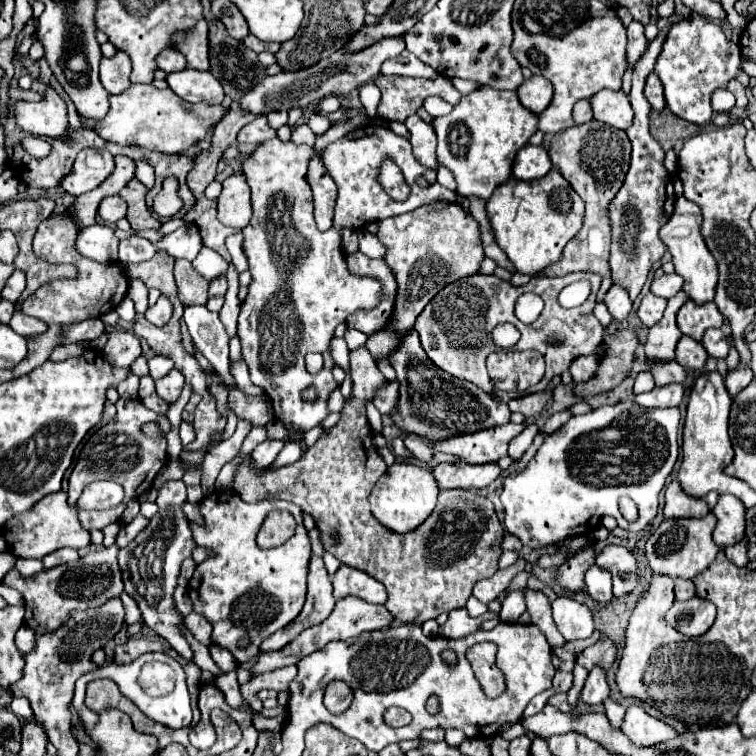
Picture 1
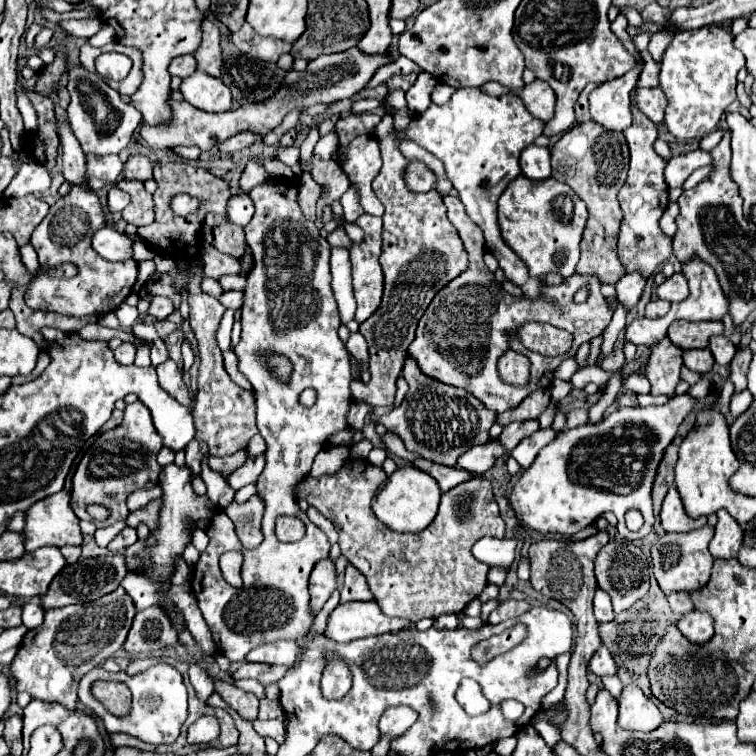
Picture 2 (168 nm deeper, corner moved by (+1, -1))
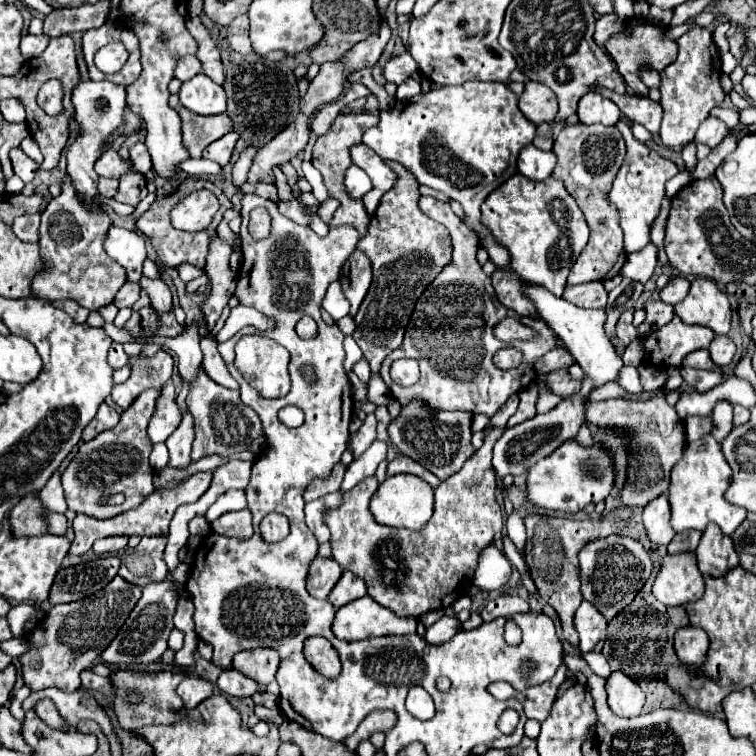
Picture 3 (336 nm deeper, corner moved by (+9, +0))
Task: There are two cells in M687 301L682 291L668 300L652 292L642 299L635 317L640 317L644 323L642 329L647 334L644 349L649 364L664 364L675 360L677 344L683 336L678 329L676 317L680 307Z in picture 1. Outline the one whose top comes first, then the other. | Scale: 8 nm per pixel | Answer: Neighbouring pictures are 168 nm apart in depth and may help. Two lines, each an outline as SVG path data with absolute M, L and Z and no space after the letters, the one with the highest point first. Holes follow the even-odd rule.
M679 291L677 295L667 300L662 319L653 327L646 329L647 339L644 349L649 364L664 364L675 360L677 344L683 336L678 329L676 317L680 307L687 301L686 294Z
M652 292L648 293L639 305L636 318L642 319L644 323L644 330L653 327L658 320L662 319L663 313L666 310L667 299L653 295Z

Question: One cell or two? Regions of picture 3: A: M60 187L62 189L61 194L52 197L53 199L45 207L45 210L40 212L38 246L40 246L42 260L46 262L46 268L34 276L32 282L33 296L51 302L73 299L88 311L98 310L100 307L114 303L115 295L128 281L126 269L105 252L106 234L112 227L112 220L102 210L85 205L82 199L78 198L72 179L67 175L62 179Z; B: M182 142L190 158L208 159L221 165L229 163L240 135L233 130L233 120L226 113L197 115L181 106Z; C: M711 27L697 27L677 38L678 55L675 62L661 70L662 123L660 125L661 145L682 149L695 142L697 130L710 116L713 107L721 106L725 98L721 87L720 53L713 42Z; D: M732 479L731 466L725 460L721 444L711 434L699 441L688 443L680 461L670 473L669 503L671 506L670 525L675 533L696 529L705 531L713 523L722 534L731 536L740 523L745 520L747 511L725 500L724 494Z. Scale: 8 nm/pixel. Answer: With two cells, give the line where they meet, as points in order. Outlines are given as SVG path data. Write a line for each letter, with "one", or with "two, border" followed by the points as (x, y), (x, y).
A: one
B: two, border (231, 131), (213, 140), (201, 152), (202, 157)
C: one
D: one

